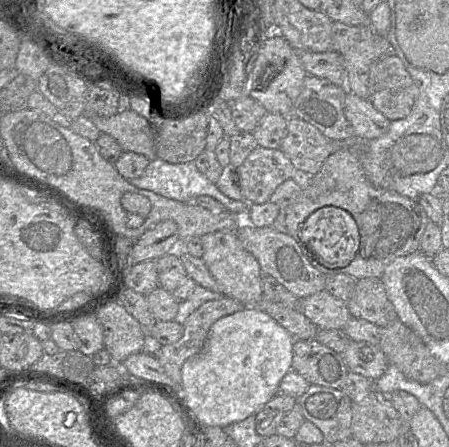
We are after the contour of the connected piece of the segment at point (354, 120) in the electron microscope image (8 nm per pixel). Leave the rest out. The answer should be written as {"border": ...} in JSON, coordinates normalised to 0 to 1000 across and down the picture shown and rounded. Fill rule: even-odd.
{"border":[[[780,206],[771,213],[766,251],[791,302],[811,311],[846,306],[864,291],[871,273],[820,221]]]}

